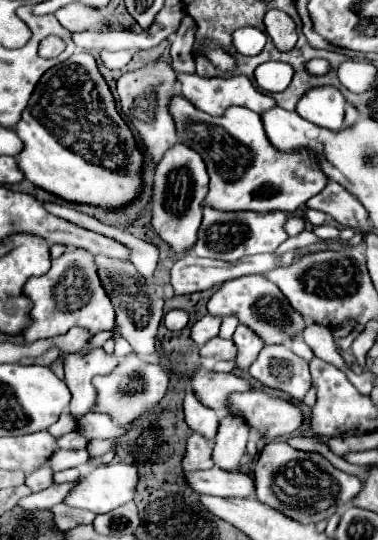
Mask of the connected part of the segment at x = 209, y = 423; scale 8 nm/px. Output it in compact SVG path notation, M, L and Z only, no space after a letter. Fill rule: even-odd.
M189 393L185 397L185 421L193 431L201 433L205 439L209 439L209 441L215 439L217 429L219 429L219 413L201 405L193 397L193 393Z

